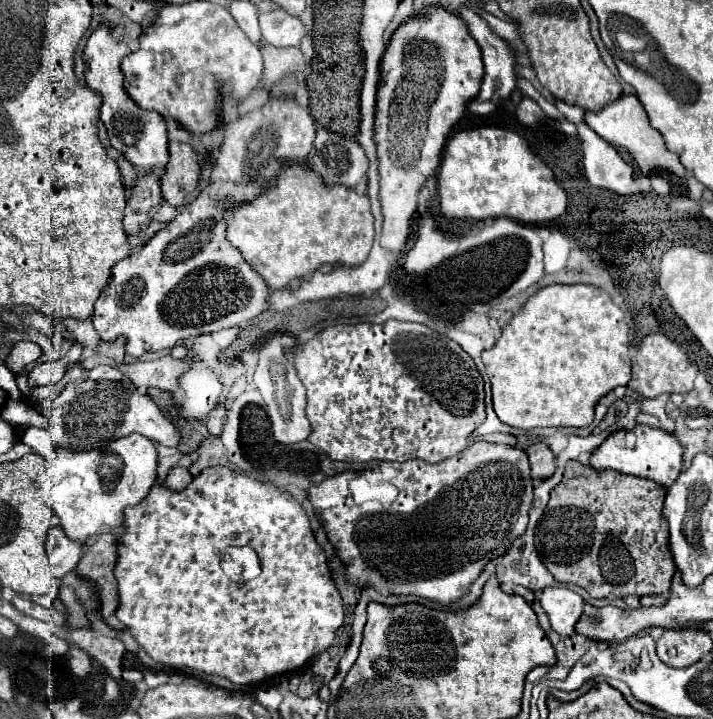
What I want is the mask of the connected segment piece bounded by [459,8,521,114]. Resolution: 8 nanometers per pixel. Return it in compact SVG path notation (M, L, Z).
M463 8L459 14L461 14L461 18L467 22L471 36L473 36L473 38L477 40L477 44L481 46L481 50L483 50L483 62L485 62L485 78L483 78L483 84L481 84L481 92L479 92L479 96L469 104L469 112L473 112L473 114L491 114L495 108L503 106L503 104L511 98L511 94L517 90L517 82L519 82L519 78L521 78L521 76L515 72L517 56L515 56L513 46L511 46L507 40L499 38L499 36L487 26L487 22L485 22L481 16L477 16L473 10Z

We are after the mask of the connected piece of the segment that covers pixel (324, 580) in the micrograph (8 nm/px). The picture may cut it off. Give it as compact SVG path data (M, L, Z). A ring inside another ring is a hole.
M211 466L211 468L201 470L201 474L195 476L193 482L181 492L173 492L165 484L155 484L141 504L137 504L135 508L125 508L125 524L121 528L123 528L123 534L119 536L119 542L117 542L117 546L119 546L117 548L117 564L115 564L115 572L113 572L117 578L117 584L119 584L119 608L115 614L129 628L129 632L133 634L137 644L159 664L173 666L173 668L191 668L191 670L199 670L205 674L223 676L223 678L231 680L233 684L253 684L253 682L261 682L265 678L271 678L271 676L277 676L283 672L299 670L301 666L305 666L309 660L317 658L321 652L325 652L333 644L335 632L343 624L343 614L345 614L343 600L341 600L341 594L331 576L325 550L315 540L309 516L305 514L301 504L291 494L283 492L273 482L261 482L261 480L255 480L245 474L237 474L225 466ZM235 544L251 546L257 552L259 562L261 562L261 574L255 580L233 582L231 578L227 578L223 574L223 570L219 566L221 552Z

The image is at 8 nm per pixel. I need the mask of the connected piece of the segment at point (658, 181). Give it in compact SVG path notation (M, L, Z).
M651 176L651 186L659 196L669 196L671 194L671 186L667 179L661 176Z

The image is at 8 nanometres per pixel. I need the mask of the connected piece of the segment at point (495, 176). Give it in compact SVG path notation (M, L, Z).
M495 126L463 130L447 142L437 172L441 212L447 218L513 218L521 224L545 222L561 216L567 196L553 180L553 172L529 150L525 138Z

